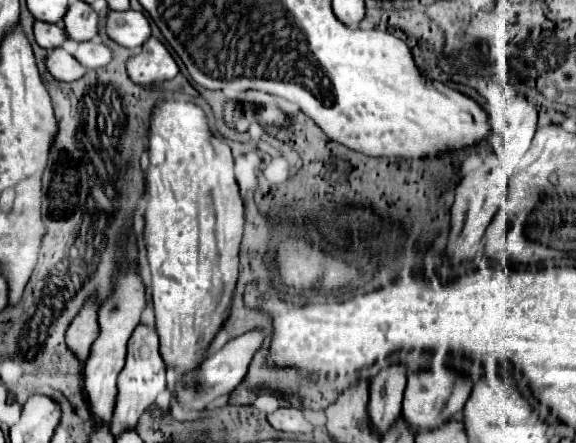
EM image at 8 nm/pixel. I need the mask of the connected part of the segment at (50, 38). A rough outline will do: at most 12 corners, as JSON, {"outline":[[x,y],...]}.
{"outline":[[35,21],[37,45],[51,51],[67,41],[59,25]]}

